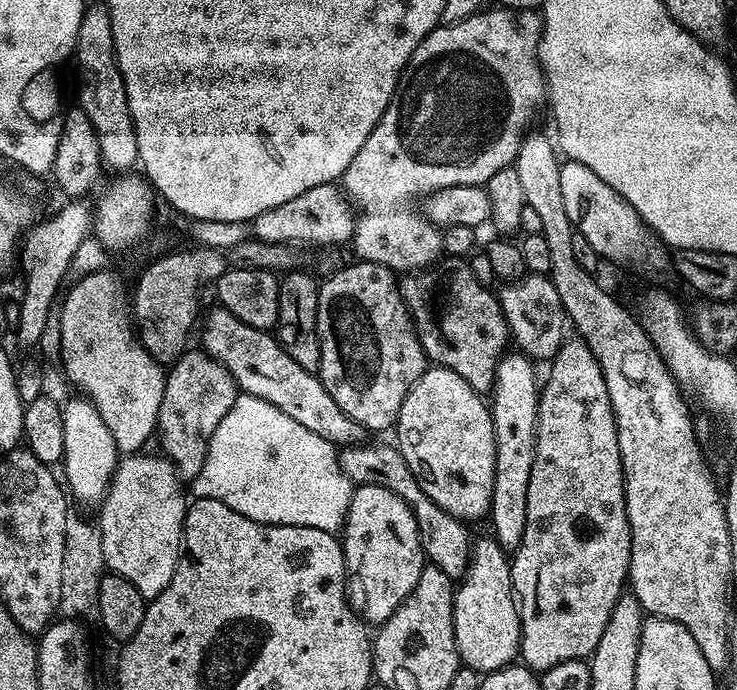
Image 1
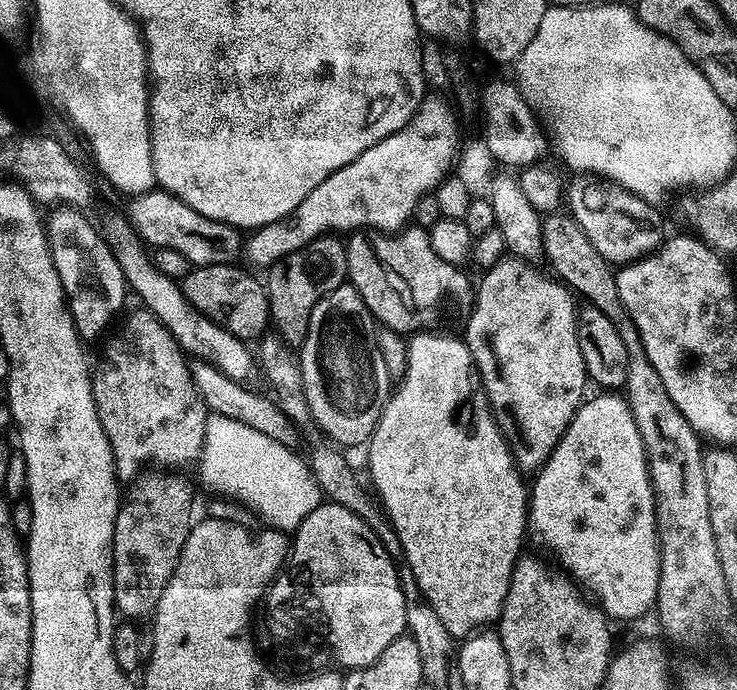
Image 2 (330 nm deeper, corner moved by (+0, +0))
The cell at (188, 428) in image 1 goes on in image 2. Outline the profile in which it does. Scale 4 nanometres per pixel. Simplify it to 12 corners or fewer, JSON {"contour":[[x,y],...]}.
{"contour":[[148,475],[112,535],[112,603],[155,613],[194,523],[191,486]]}

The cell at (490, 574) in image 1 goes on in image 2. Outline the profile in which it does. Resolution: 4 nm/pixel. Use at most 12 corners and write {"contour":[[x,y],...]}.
{"contour":[[407,341],[368,476],[454,638],[499,621],[530,499],[467,343]]}

